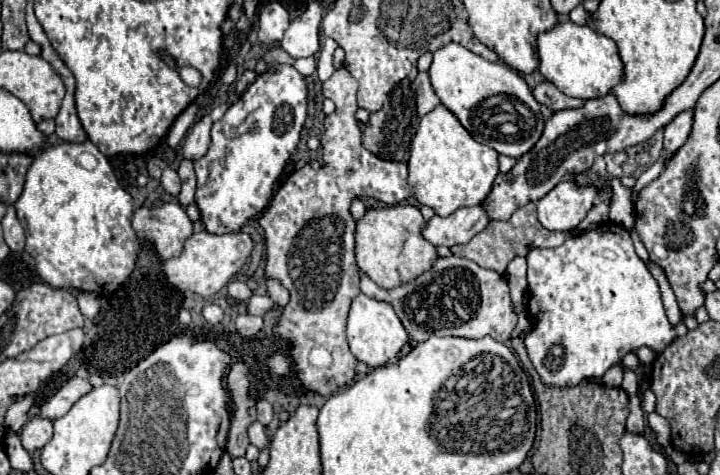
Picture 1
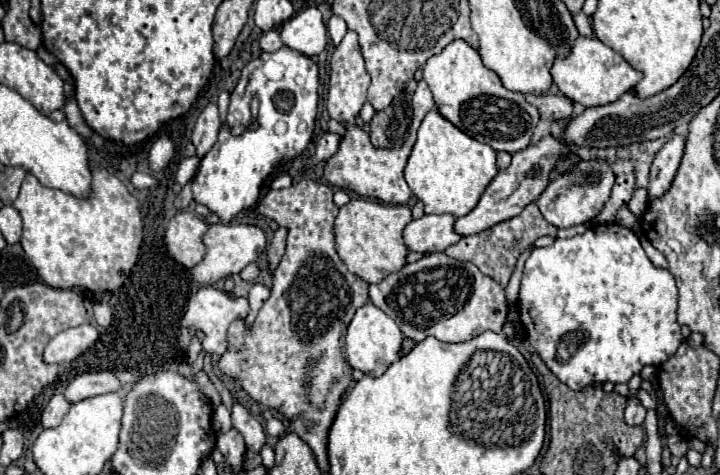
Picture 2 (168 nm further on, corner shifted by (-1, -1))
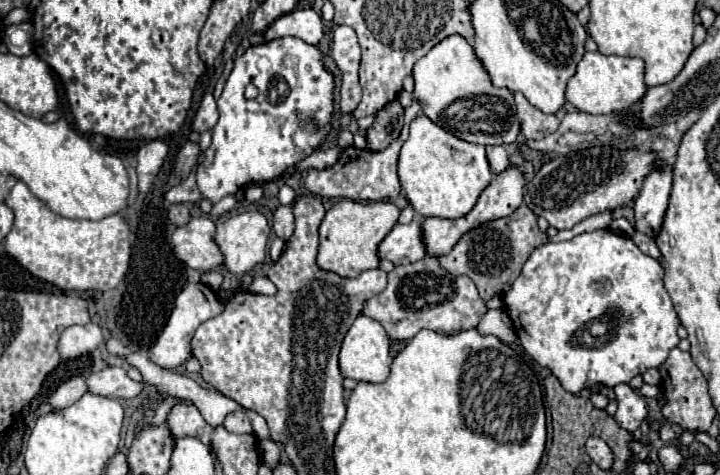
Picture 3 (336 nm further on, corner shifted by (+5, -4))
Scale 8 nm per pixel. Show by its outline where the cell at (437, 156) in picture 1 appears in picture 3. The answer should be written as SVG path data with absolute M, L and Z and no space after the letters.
M418 115L410 123L410 137L400 149L398 177L406 199L422 217L458 219L476 205L480 193L492 181L492 171L482 145L466 143L434 125L428 117Z

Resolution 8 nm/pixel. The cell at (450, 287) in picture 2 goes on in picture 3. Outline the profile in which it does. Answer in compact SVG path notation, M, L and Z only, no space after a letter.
M426 257L410 265L398 265L388 273L388 287L364 303L362 315L382 323L390 339L412 339L420 329L432 329L442 335L474 329L486 313L486 303L468 277L452 277L440 267L438 259Z

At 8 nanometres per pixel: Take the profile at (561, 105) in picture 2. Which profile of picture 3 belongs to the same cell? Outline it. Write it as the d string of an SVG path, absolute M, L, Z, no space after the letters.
M514 93L518 119L520 119L520 135L524 139L542 139L548 133L554 133L560 125L556 115L546 115L532 107L522 93Z

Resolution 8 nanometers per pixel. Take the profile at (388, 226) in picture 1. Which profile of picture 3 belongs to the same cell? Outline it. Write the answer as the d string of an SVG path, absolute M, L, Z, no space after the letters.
M342 199L326 211L318 227L318 255L316 263L324 271L338 273L342 277L358 277L362 271L378 267L378 243L390 233L396 225L400 209L392 201L376 201L376 203L358 203L352 199Z

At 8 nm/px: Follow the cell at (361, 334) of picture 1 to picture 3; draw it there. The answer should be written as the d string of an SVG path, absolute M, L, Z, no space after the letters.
M358 315L342 341L340 349L342 377L354 379L354 381L368 381L368 383L386 381L388 373L390 373L390 363L392 363L392 357L388 351L390 351L390 339L388 339L384 327L366 315Z

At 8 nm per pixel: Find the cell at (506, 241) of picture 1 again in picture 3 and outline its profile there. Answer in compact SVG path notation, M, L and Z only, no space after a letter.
M518 207L512 215L486 221L474 229L470 229L466 235L460 237L460 241L454 245L454 249L440 257L440 267L450 271L450 275L466 275L474 281L480 297L492 299L502 297L514 283L514 279L520 275L526 259L530 257L530 251L534 247L546 245L548 235L540 231L536 223L536 215L526 207Z

